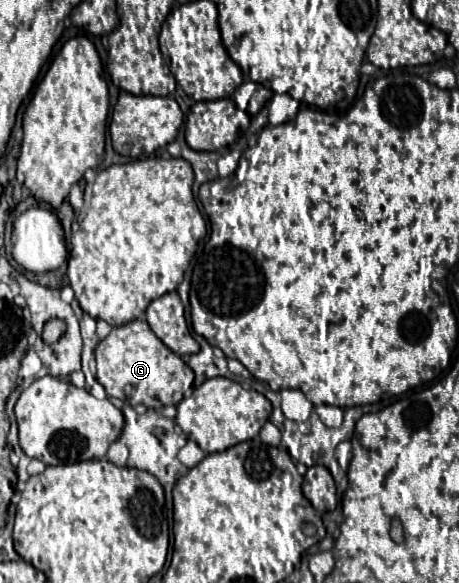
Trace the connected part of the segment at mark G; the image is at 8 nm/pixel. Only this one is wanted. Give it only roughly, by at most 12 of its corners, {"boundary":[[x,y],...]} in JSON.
{"boundary":[[145,321],[95,347],[97,381],[133,407],[177,405],[193,369]]}

